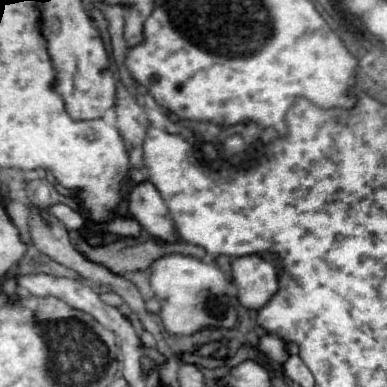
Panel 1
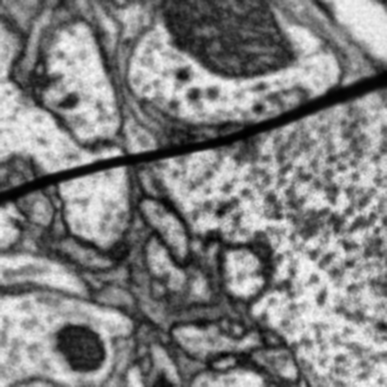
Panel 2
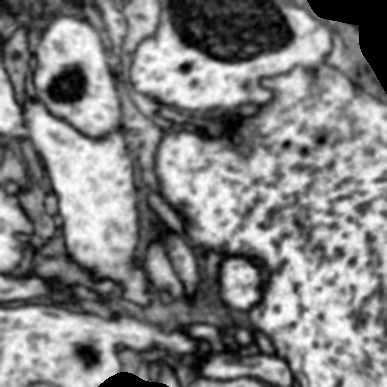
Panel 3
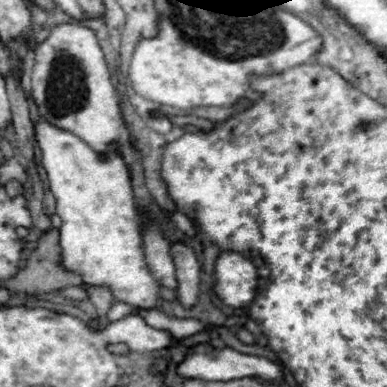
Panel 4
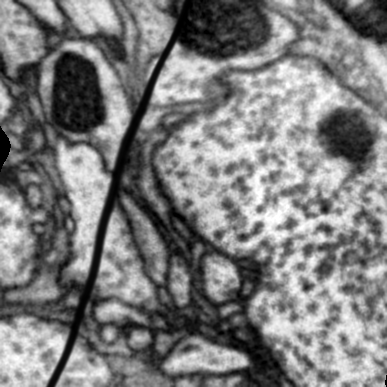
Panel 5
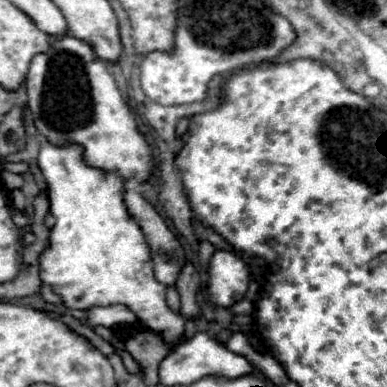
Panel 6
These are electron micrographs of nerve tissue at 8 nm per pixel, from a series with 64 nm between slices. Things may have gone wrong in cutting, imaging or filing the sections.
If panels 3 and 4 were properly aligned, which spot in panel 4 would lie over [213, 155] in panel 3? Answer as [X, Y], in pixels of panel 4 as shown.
[214, 155]

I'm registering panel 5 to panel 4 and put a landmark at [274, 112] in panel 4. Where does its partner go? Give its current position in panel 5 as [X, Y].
[263, 107]

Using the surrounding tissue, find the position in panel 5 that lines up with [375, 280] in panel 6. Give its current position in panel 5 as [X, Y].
[372, 274]

